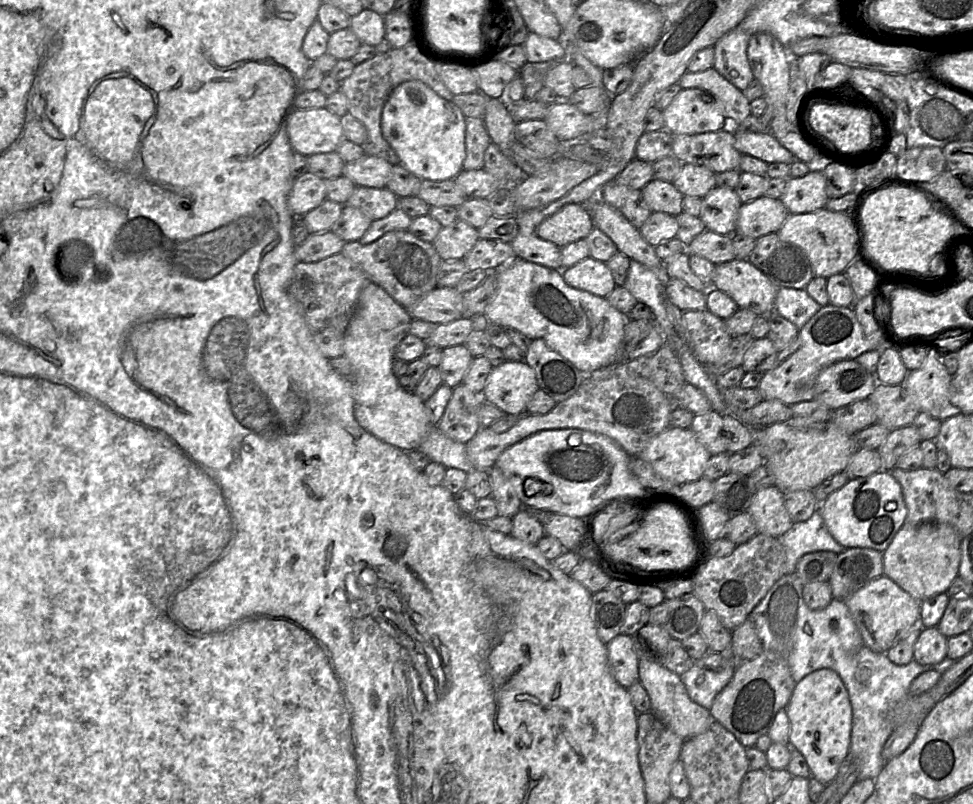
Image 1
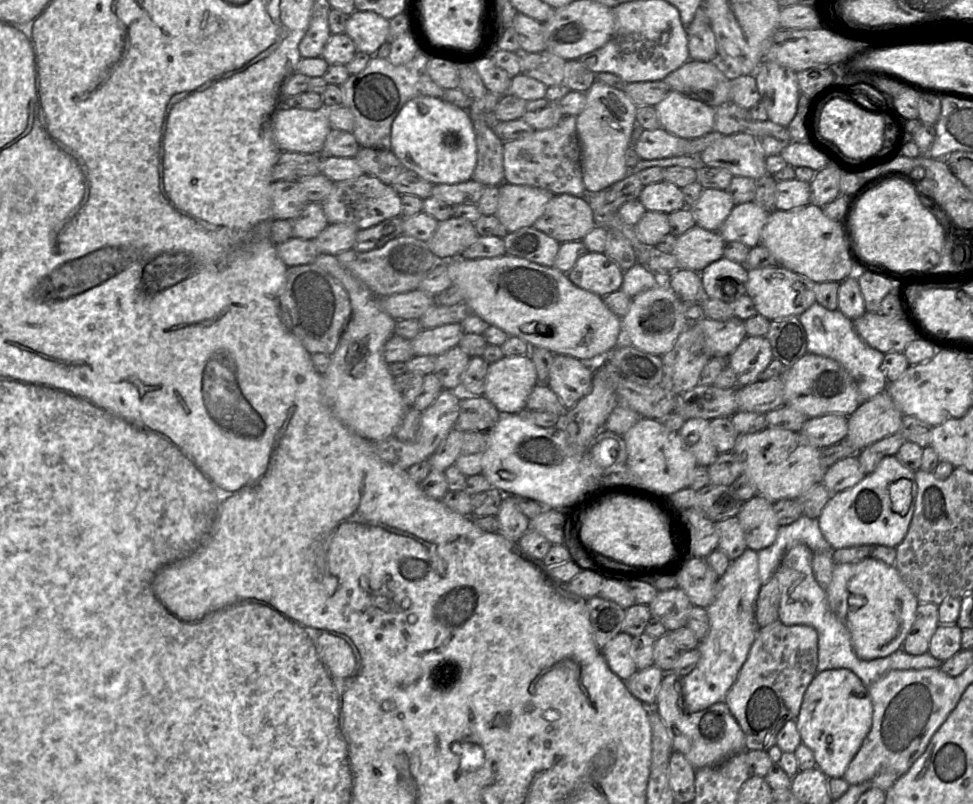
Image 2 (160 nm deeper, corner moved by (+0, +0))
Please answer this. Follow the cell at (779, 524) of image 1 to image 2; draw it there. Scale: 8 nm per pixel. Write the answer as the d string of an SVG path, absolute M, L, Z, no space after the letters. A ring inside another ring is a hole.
M757 495L744 502L737 518L749 549L758 552L775 542L780 525L773 502Z

